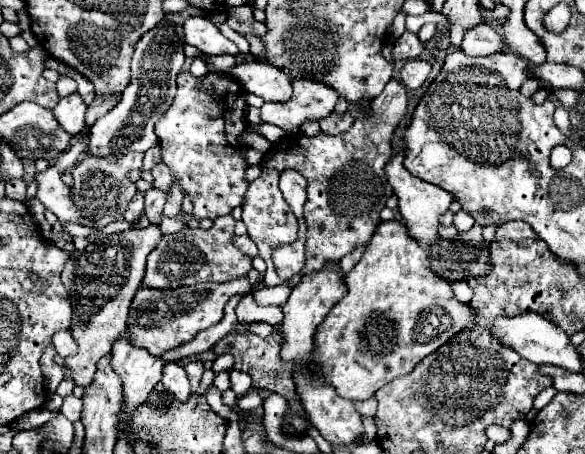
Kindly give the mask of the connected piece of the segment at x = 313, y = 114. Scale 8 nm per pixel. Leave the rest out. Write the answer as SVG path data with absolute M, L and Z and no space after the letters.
M294 80L294 96L284 104L266 102L260 108L262 120L276 124L288 134L296 134L308 120L322 120L334 110L338 94L314 80Z

